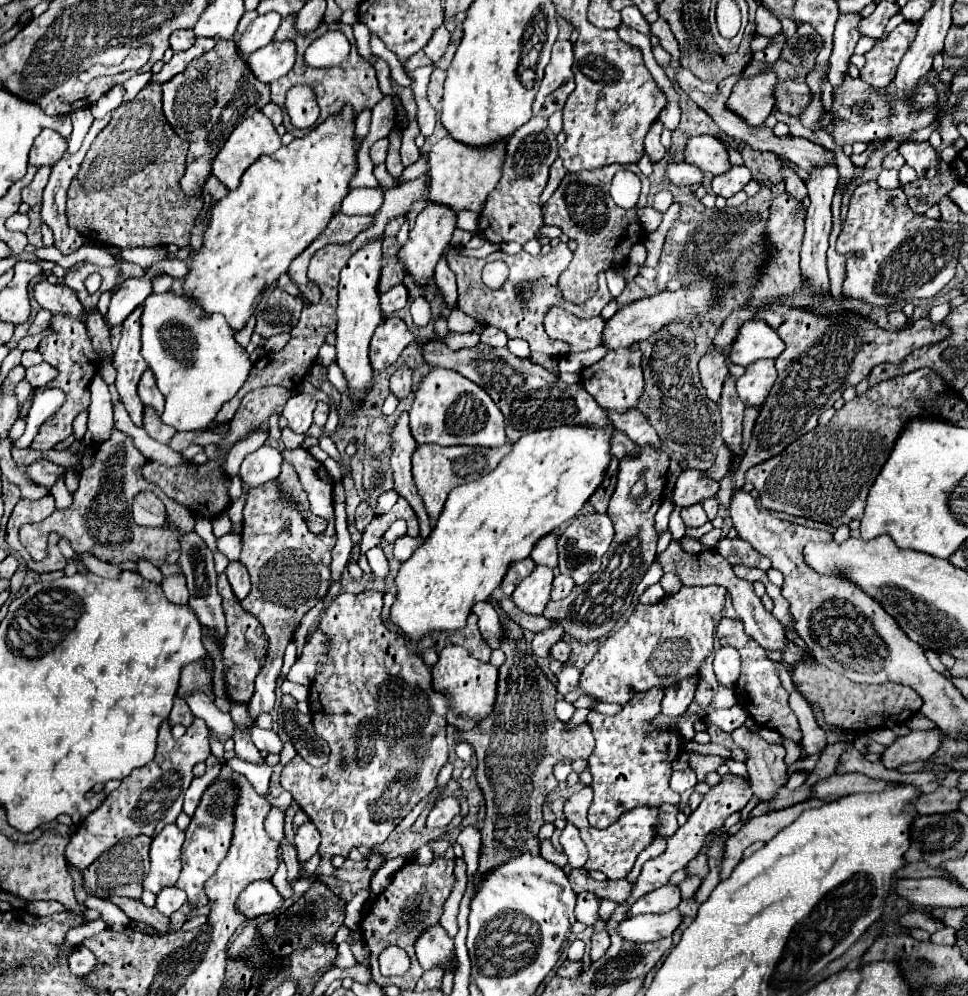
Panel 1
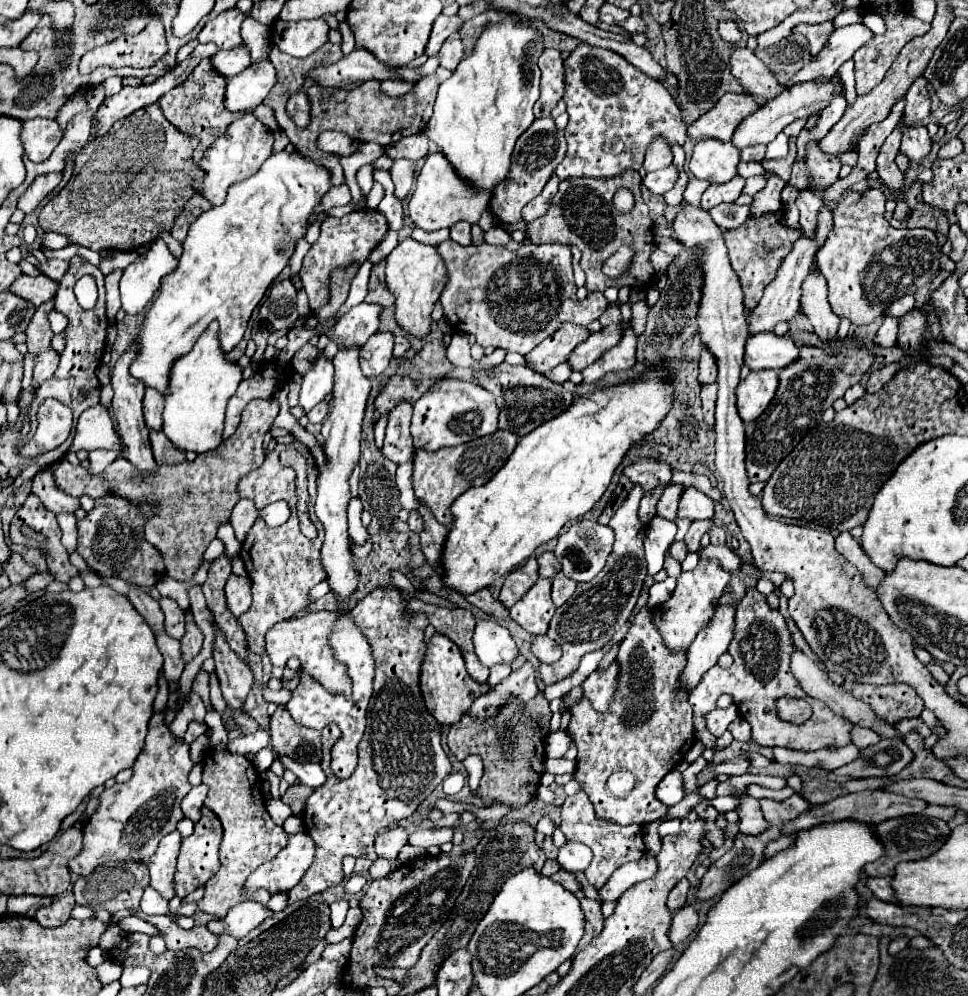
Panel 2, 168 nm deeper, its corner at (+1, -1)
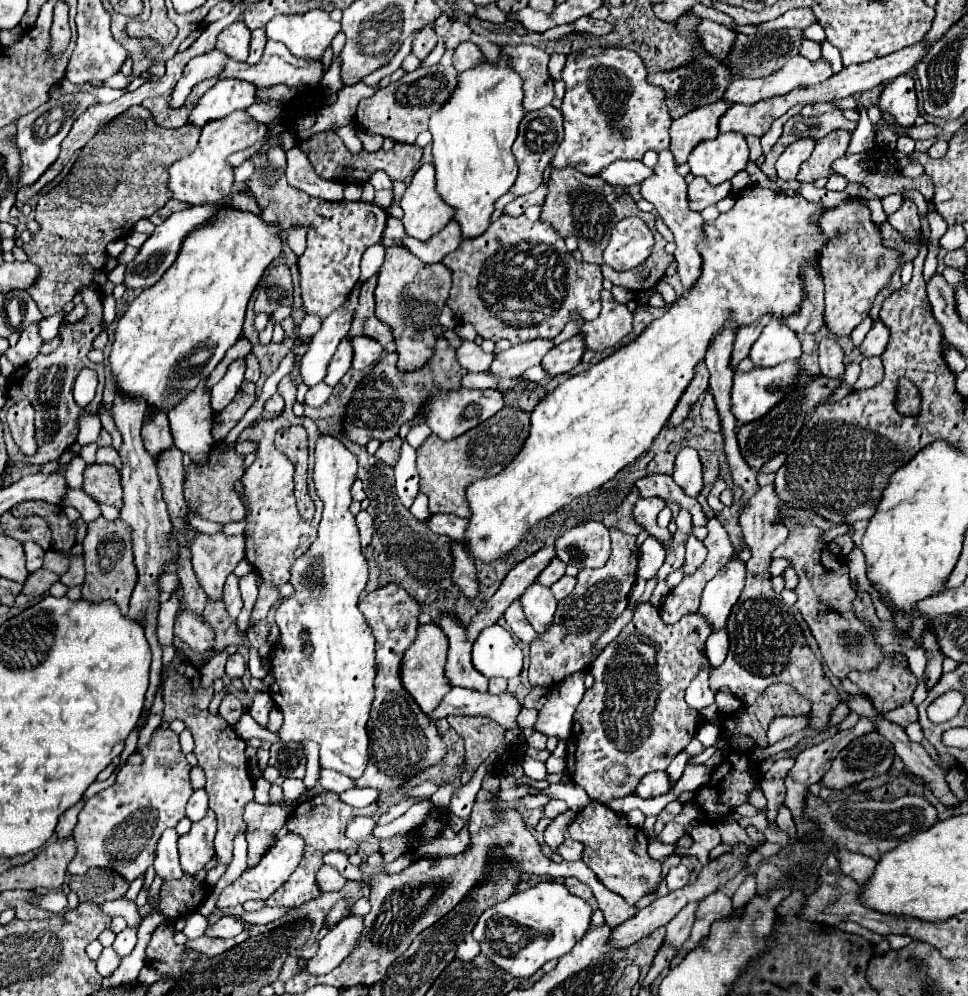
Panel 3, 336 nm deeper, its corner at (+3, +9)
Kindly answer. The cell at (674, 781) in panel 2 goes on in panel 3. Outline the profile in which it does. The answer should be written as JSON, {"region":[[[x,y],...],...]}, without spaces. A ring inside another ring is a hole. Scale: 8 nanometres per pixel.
{"region":[[[648,773],[646,777],[642,777],[640,785],[636,787],[636,793],[640,797],[656,797],[656,795],[664,795],[670,791],[670,777],[668,773]]]}

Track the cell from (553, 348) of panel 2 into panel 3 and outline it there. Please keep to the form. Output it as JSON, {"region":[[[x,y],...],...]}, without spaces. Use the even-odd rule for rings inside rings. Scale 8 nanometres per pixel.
{"region":[[[534,339],[518,343],[504,353],[498,353],[492,361],[492,371],[506,379],[518,379],[526,369],[540,365],[542,357],[554,347],[554,339]]]}

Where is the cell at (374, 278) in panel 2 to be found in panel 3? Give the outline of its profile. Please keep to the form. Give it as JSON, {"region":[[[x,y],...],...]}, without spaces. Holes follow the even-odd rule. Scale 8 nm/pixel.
{"region":[[[372,275],[368,281],[362,283],[362,289],[360,289],[360,307],[356,311],[356,317],[372,317],[374,315],[374,311],[376,311],[374,289],[376,289],[376,275]]]}

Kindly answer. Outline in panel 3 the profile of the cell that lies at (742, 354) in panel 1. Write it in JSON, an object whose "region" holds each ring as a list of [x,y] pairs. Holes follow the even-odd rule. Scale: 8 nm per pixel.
{"region":[[[772,319],[750,349],[750,359],[756,367],[774,367],[784,361],[794,361],[802,355],[800,341],[780,319]]]}

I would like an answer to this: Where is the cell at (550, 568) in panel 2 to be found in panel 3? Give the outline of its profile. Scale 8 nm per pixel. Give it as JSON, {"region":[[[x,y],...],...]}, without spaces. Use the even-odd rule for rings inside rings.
{"region":[[[554,557],[554,559],[552,559],[552,563],[550,563],[550,565],[546,565],[546,569],[540,573],[538,581],[540,581],[542,585],[550,587],[552,583],[556,583],[556,581],[564,575],[564,569],[566,569],[566,565],[564,565],[558,557]]]}

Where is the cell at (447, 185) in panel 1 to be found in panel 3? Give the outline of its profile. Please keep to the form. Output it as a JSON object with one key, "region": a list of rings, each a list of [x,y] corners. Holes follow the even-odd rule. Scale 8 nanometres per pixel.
{"region":[[[424,163],[410,179],[410,185],[402,197],[404,209],[402,223],[410,237],[420,241],[430,239],[448,225],[454,217],[454,209],[436,193],[436,171],[432,163]]]}

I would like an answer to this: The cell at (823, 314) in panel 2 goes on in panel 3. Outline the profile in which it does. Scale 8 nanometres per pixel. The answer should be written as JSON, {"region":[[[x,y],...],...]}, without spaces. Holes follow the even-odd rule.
{"region":[[[824,337],[818,345],[820,349],[820,371],[824,377],[844,379],[844,353],[836,339]]]}

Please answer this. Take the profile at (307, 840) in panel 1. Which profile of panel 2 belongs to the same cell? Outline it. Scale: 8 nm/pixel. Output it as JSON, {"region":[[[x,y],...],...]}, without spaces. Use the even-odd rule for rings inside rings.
{"region":[[[302,831],[290,837],[284,851],[268,863],[262,863],[244,885],[244,891],[256,891],[266,889],[270,895],[284,893],[296,887],[302,879],[302,875],[308,871],[310,863],[314,859],[314,841]]]}

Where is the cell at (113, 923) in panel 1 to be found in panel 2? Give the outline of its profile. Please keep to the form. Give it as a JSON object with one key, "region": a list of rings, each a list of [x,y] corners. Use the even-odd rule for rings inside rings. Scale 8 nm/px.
{"region":[[[10,897],[8,899],[8,915],[24,915],[30,907],[36,905],[52,905],[54,897]]]}

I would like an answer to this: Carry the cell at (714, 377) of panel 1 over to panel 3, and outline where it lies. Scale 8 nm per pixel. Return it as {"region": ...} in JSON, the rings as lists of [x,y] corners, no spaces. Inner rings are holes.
{"region":[[[706,391],[704,393],[704,401],[702,401],[702,409],[700,409],[700,417],[702,417],[702,425],[710,431],[720,431],[720,419],[718,419],[718,411],[712,399],[712,393]]]}

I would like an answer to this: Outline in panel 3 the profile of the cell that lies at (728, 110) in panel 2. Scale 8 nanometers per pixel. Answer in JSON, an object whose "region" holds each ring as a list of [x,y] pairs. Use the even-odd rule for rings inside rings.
{"region":[[[718,99],[708,107],[698,107],[684,117],[674,119],[670,127],[670,151],[674,153],[676,163],[684,163],[700,141],[718,137],[718,119],[728,111],[728,107],[728,101]]]}

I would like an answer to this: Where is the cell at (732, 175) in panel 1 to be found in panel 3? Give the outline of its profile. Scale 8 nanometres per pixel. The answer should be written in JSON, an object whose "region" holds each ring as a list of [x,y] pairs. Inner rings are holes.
{"region":[[[694,177],[694,181],[688,185],[688,199],[690,199],[690,209],[702,211],[708,205],[718,203],[720,199],[728,197],[732,191],[732,183],[724,181],[720,185],[708,185],[704,177]]]}

